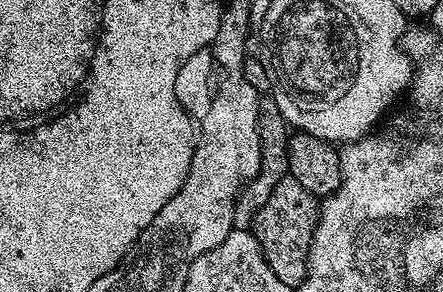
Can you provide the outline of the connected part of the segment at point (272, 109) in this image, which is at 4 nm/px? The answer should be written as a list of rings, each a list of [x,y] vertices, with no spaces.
[[[248,58],[243,61],[243,82],[248,89],[255,88],[256,94],[263,97],[259,100],[259,173],[252,180],[250,177],[240,187],[239,195],[235,197],[235,228],[239,230],[247,230],[254,225],[256,214],[261,210],[261,206],[265,206],[265,202],[269,202],[269,194],[273,194],[273,188],[277,186],[277,182],[281,182],[281,178],[289,175],[287,170],[289,125],[285,122],[281,110],[277,110],[275,99],[268,94],[271,87],[267,81],[262,59]]]

